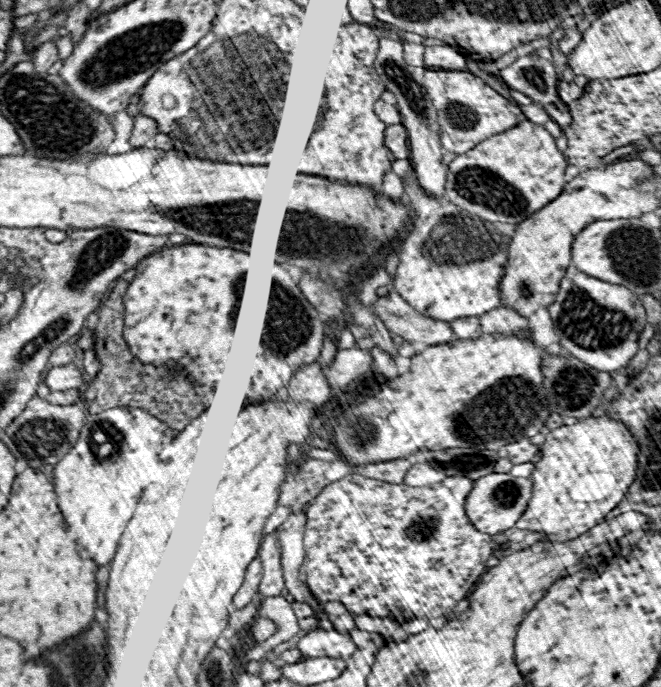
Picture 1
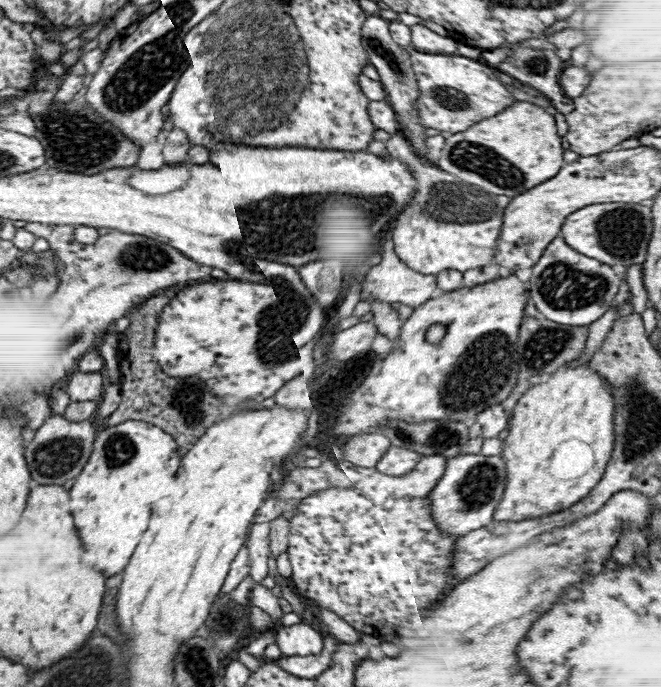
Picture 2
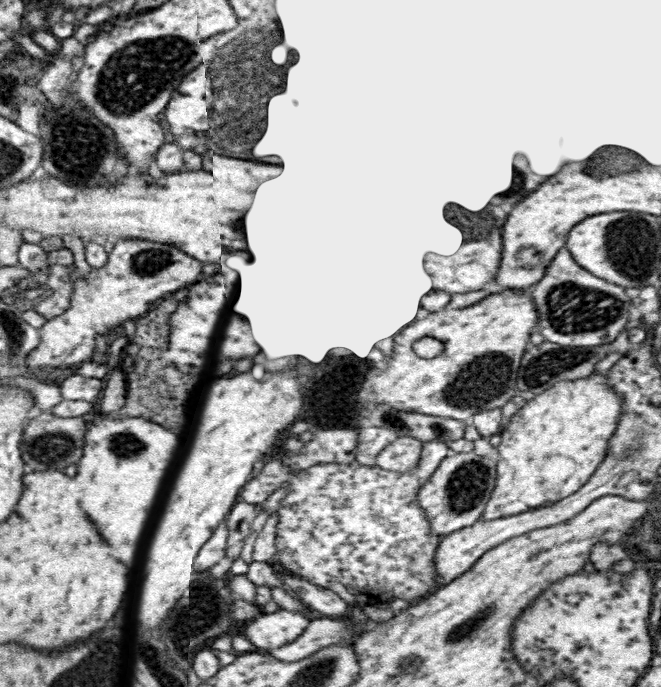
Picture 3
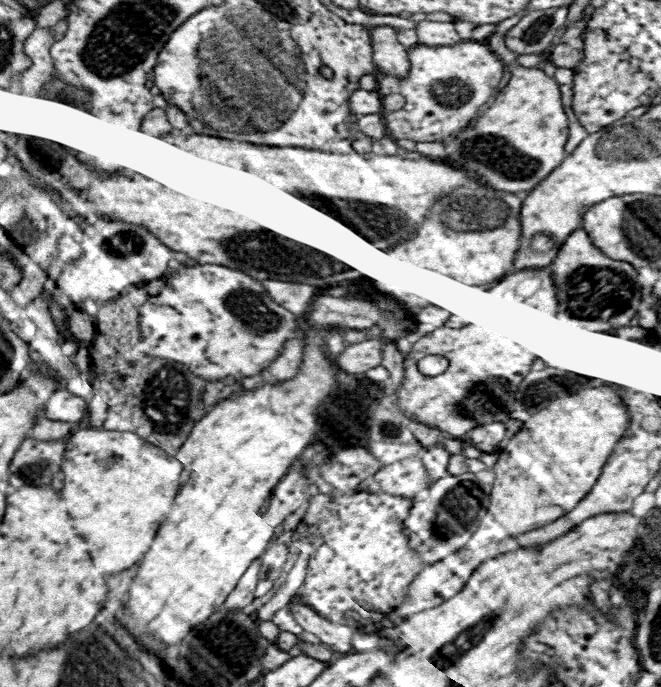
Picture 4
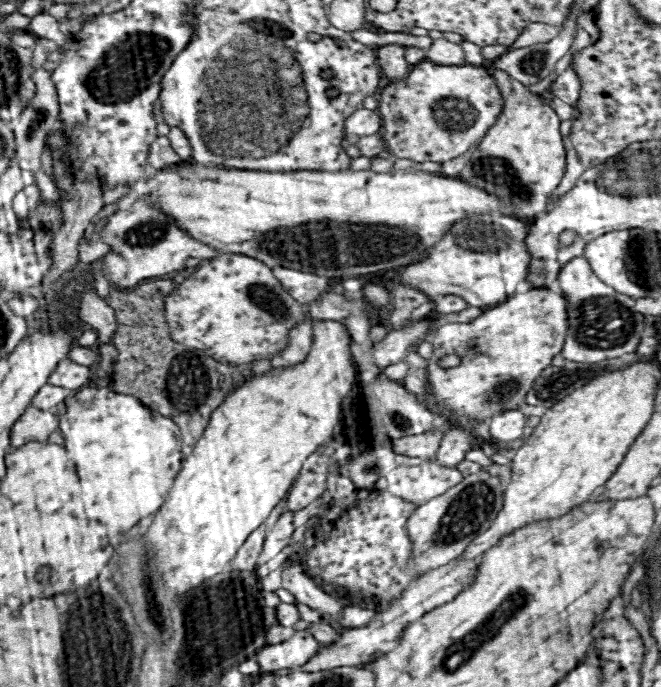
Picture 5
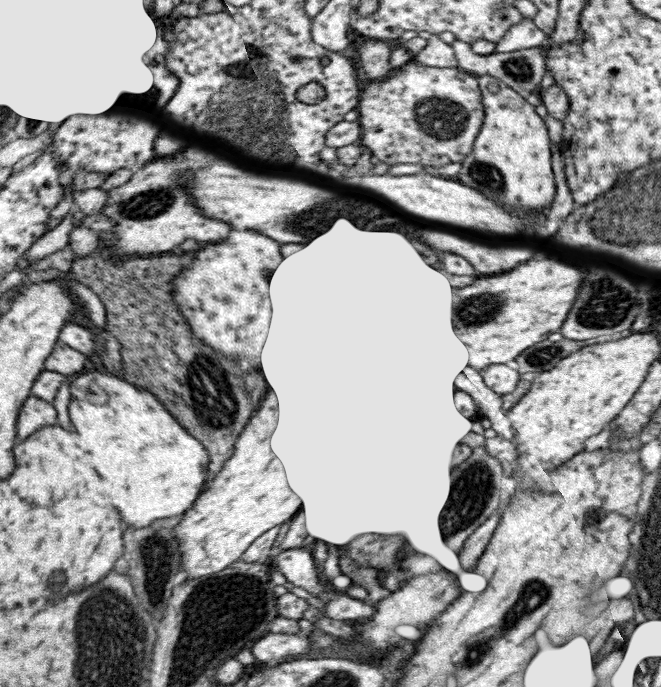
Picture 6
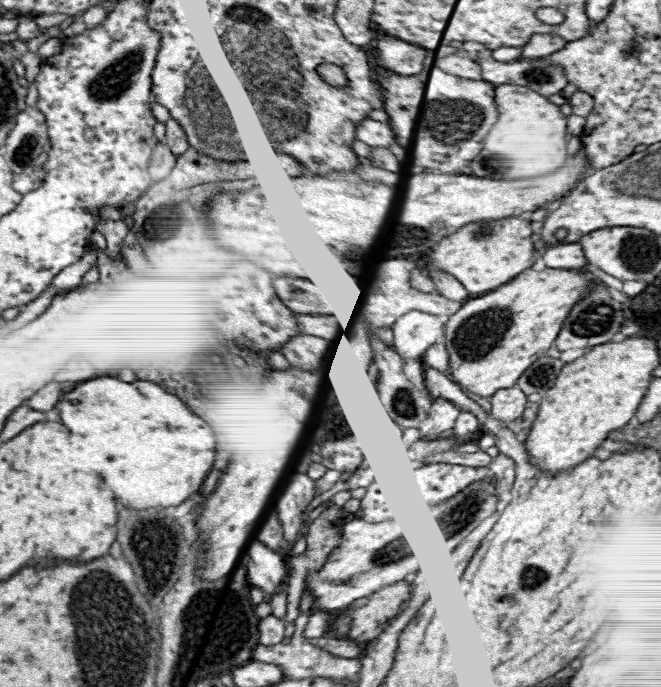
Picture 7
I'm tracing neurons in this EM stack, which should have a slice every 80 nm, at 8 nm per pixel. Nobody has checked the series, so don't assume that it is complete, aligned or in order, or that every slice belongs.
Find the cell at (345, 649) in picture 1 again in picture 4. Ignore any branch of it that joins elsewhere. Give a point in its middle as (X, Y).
(286, 681)

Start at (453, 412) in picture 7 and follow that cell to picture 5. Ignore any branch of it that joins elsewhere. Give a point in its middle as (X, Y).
(424, 446)

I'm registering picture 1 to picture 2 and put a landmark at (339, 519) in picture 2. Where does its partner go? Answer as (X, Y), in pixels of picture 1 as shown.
(360, 511)

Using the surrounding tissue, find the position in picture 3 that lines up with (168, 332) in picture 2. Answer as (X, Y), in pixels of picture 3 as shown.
(173, 335)

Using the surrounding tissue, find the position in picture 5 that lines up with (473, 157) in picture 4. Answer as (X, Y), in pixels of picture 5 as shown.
(477, 179)

